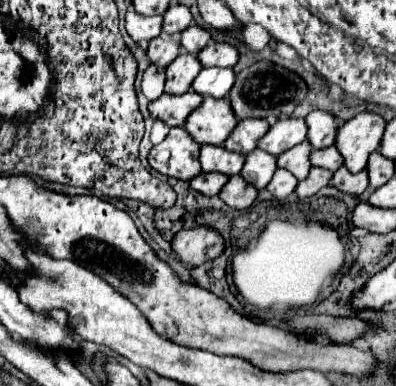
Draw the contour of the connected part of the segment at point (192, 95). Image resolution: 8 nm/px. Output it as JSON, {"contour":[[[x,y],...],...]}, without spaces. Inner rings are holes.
{"contour":[[[190,90],[188,94],[162,94],[158,100],[150,102],[148,110],[154,118],[164,120],[168,126],[184,126],[186,118],[202,104],[204,96]]]}

